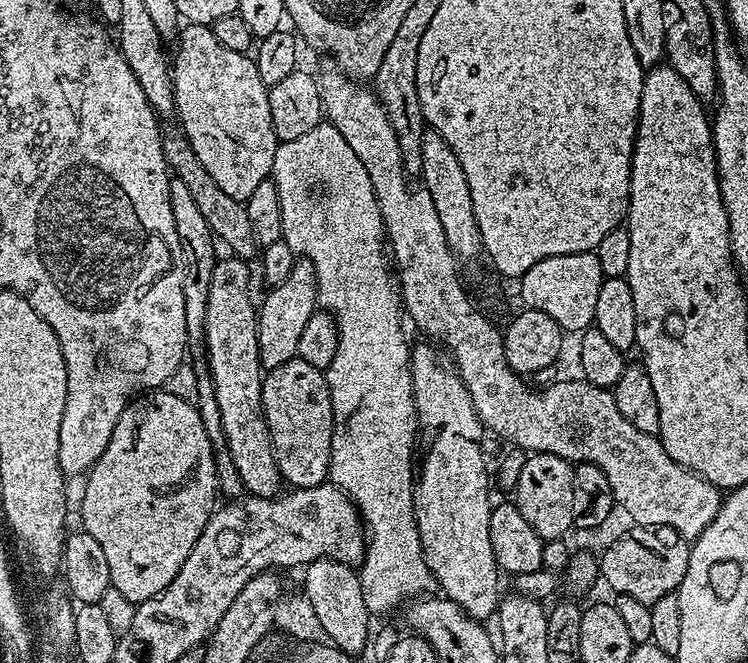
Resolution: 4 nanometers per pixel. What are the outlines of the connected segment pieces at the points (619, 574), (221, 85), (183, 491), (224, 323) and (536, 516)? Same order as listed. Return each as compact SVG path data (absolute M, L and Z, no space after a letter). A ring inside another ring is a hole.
M637 526L628 534L623 534L614 544L603 551L598 560L598 572L604 580L613 588L613 593L638 598L638 602L652 605L658 602L658 598L666 598L666 594L676 592L684 579L687 570L687 563L690 562L690 544L684 537L679 536L673 528L650 528Z
M185 23L179 29L174 47L176 56L174 52L170 67L179 127L190 142L194 154L198 154L198 162L202 162L206 174L210 174L210 178L218 182L219 188L225 194L230 194L230 198L246 202L256 187L271 177L276 157L278 141L274 122L270 118L269 87L263 84L255 59L222 46L222 42L214 38L209 25Z
M149 390L135 397L132 403L126 405L122 410L122 414L114 426L114 434L110 434L110 442L106 446L102 458L98 458L98 462L94 462L94 466L86 473L84 482L84 497L80 500L80 520L84 524L81 525L83 531L94 534L95 540L102 545L102 550L106 554L106 562L110 565L112 587L118 590L118 594L130 598L130 602L134 605L142 603L143 600L155 600L162 590L166 590L166 586L170 586L170 582L174 582L178 570L182 570L182 562L186 562L186 558L190 558L190 550L194 550L194 542L198 542L202 530L206 530L206 522L212 517L218 504L216 501L216 496L218 497L216 463L214 462L214 453L212 453L212 443L206 434L206 426L202 426L202 418L195 403L191 400L178 398L167 390Z
M231 254L217 259L210 274L210 302L206 302L206 330L204 331L204 351L208 357L208 372L214 382L214 398L218 398L218 414L222 414L222 430L230 458L234 458L234 467L238 469L238 478L242 478L245 493L254 496L275 496L281 491L282 477L278 462L274 458L270 426L264 417L262 406L262 386L265 373L260 367L258 354L258 333L256 326L257 311L252 296L248 293L249 261L241 260Z
M538 452L527 457L514 491L514 503L522 510L522 518L534 526L543 540L567 537L574 525L574 468L569 461L554 454Z

